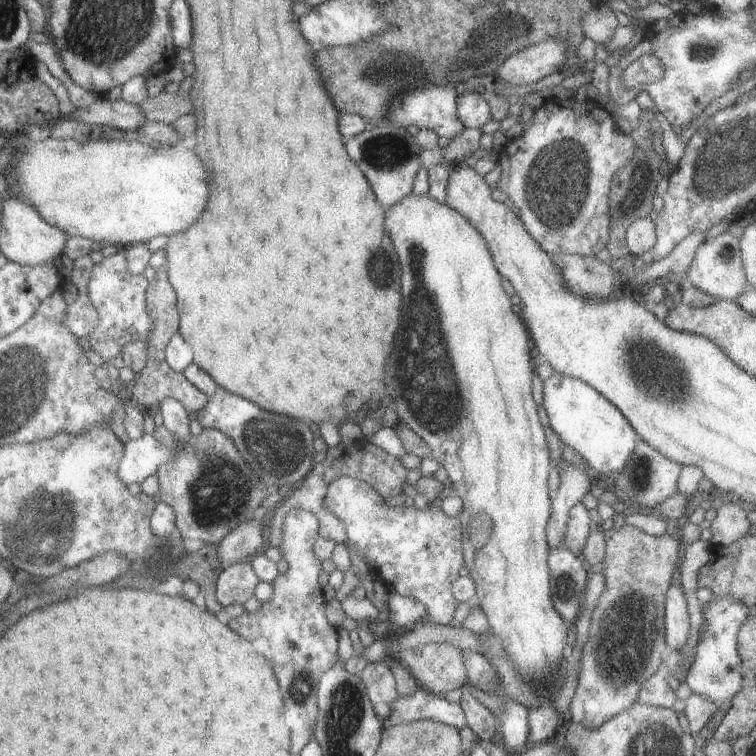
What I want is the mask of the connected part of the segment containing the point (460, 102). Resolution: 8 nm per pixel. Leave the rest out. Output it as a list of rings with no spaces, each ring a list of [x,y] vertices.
[[[481,90],[465,91],[456,97],[455,114],[462,126],[468,129],[481,128],[490,120],[488,104],[484,101]]]

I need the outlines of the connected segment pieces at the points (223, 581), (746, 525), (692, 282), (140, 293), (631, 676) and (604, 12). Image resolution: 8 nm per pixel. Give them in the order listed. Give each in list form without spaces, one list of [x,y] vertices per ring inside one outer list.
[[[248,561],[235,563],[223,569],[217,576],[215,598],[221,607],[228,604],[242,604],[253,598],[253,589],[257,580]]]
[[[724,497],[721,505],[714,511],[714,516],[706,523],[712,534],[709,541],[711,546],[728,545],[751,533],[753,528],[745,514],[738,501]]]
[[[727,231],[703,241],[695,250],[687,272],[683,274],[684,285],[698,288],[718,300],[733,300],[747,288],[738,239],[732,237]]]
[[[117,247],[114,254],[103,257],[91,267],[89,280],[86,282],[86,293],[91,306],[96,310],[98,321],[86,338],[89,348],[97,352],[105,364],[118,354],[122,344],[139,338],[144,340],[150,327],[145,305],[147,287],[148,281],[142,273],[131,274],[126,269],[123,248]]]
[[[615,515],[614,521],[611,524],[607,524],[603,527],[604,533],[604,559],[599,564],[599,573],[605,576],[605,583],[602,593],[598,597],[596,604],[591,611],[589,618],[589,626],[587,637],[584,642],[582,651],[580,652],[580,664],[578,666],[578,679],[575,691],[572,696],[572,700],[569,708],[569,718],[573,723],[582,724],[588,729],[598,727],[604,720],[611,718],[614,714],[621,712],[624,708],[627,708],[630,704],[636,701],[637,693],[639,692],[640,686],[643,681],[651,676],[653,673],[660,671],[660,664],[663,661],[660,656],[663,652],[665,641],[664,641],[664,630],[663,630],[663,605],[664,605],[664,594],[665,591],[671,586],[671,574],[676,568],[676,564],[679,562],[679,556],[677,555],[677,540],[674,540],[666,532],[664,535],[656,537],[655,535],[649,535],[639,530],[637,527],[631,525],[625,525]]]
[[[597,4],[589,13],[582,16],[580,25],[584,36],[591,38],[595,43],[604,44],[618,25],[615,16],[607,4]]]

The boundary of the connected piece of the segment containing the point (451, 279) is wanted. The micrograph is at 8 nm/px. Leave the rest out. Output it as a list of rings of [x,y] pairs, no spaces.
[[[412,192],[385,210],[387,212],[383,218],[383,230],[393,242],[395,254],[401,264],[401,296],[403,296],[403,316],[401,316],[399,332],[395,334],[395,348],[391,350],[391,356],[387,358],[387,364],[385,364],[384,379],[387,391],[393,398],[391,408],[395,410],[398,422],[407,425],[427,444],[431,451],[430,458],[434,458],[439,466],[445,469],[451,488],[450,492],[461,499],[462,507],[458,517],[462,524],[464,573],[473,581],[474,600],[478,601],[480,609],[485,613],[488,629],[502,640],[504,651],[521,676],[531,675],[533,680],[537,677],[546,679],[546,676],[552,675],[558,667],[566,636],[565,624],[557,616],[550,597],[550,580],[546,563],[549,548],[546,545],[544,530],[550,515],[552,494],[548,490],[548,474],[553,466],[546,447],[544,428],[537,417],[536,405],[531,399],[531,378],[535,375],[529,357],[531,342],[522,319],[511,311],[510,296],[501,287],[502,278],[493,264],[487,243],[463,216],[449,208],[444,202],[439,204],[426,194],[414,195]]]

